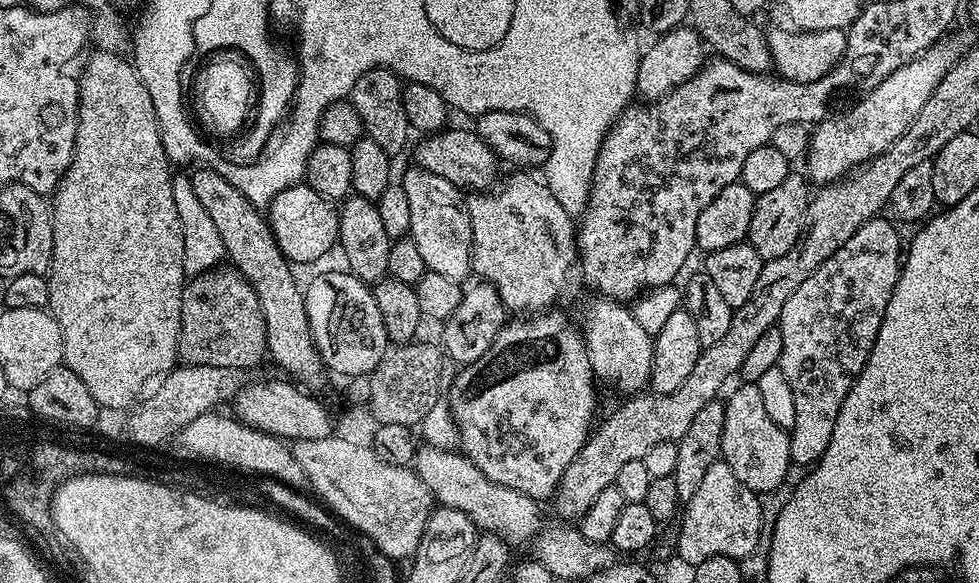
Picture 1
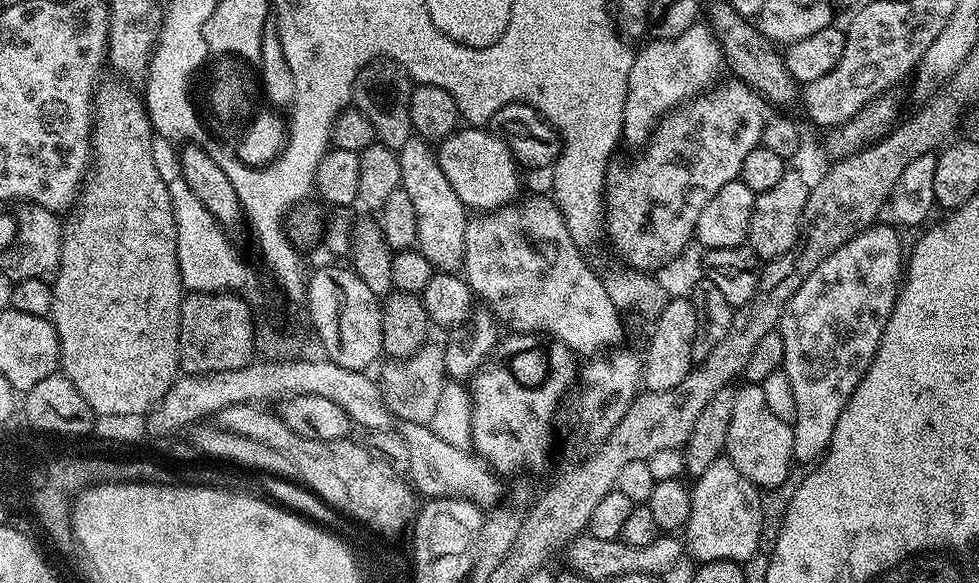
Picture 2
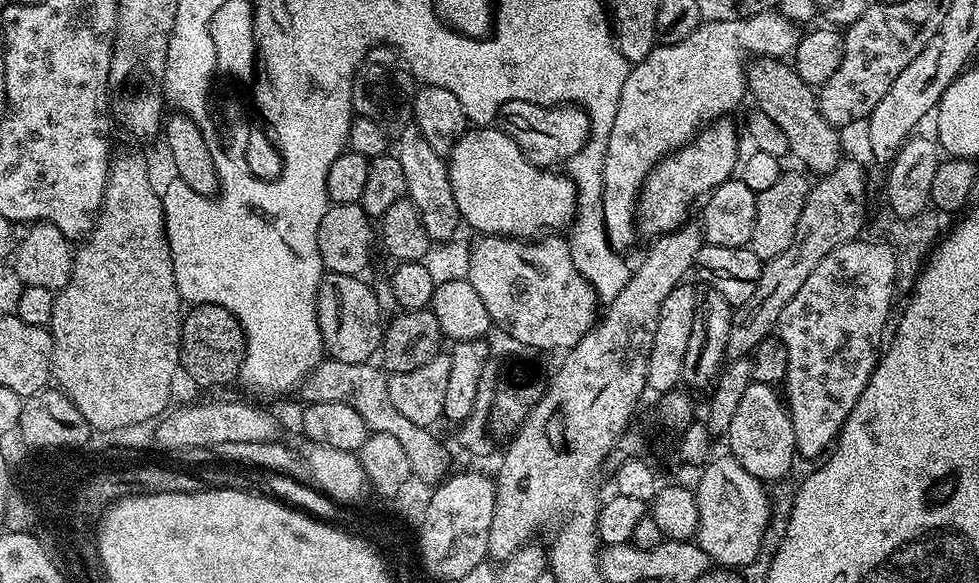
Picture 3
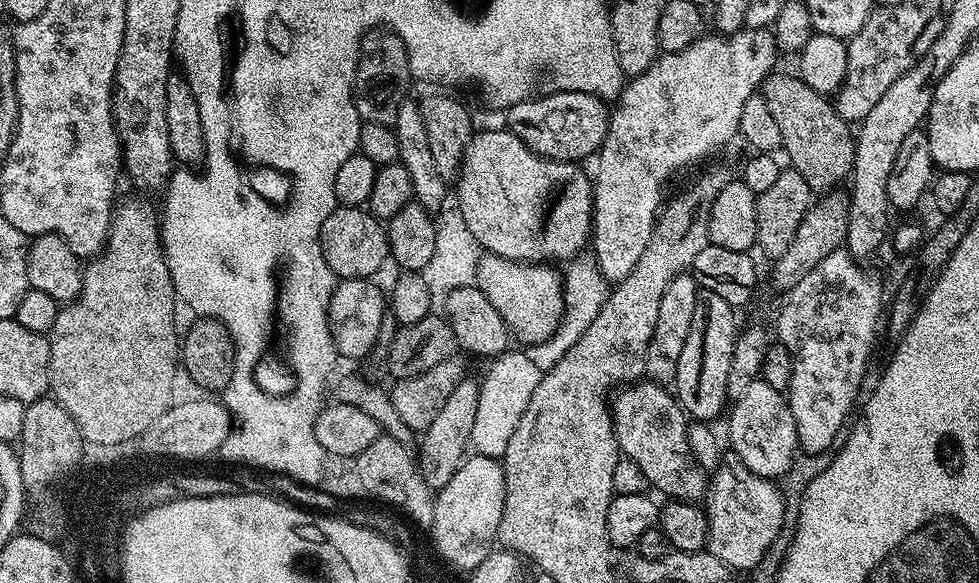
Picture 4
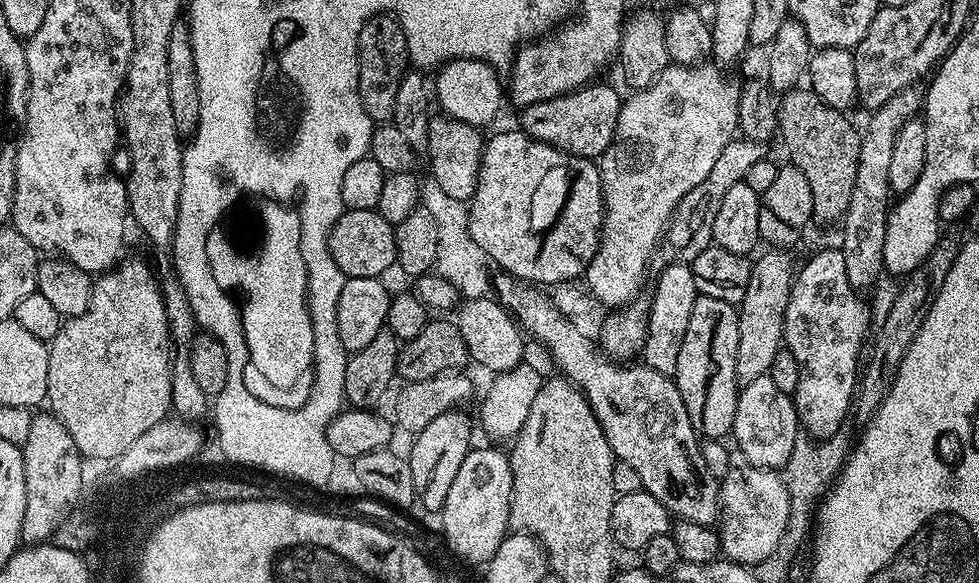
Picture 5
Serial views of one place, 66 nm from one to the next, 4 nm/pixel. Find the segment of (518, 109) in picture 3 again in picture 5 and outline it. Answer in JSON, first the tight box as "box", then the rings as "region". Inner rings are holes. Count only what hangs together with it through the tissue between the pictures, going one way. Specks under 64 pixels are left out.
{"box":[519,82,622,158],"region":[[[593,82],[583,88],[577,88],[575,92],[567,92],[565,96],[538,102],[523,109],[519,113],[519,127],[538,142],[546,142],[563,152],[599,158],[614,138],[614,128],[618,126],[622,103],[622,96],[610,85],[600,83]]]}

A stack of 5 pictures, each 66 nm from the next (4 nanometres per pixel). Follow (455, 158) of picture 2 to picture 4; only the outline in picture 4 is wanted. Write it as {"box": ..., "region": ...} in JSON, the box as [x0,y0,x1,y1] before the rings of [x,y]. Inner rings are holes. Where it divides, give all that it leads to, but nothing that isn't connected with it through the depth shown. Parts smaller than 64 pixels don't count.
{"box":[455,130,593,264],"region":[[[501,130],[501,132],[480,132],[477,131],[472,137],[472,141],[466,146],[464,157],[460,163],[460,170],[456,184],[456,199],[455,203],[458,205],[465,219],[466,225],[470,228],[471,234],[480,244],[481,249],[485,253],[501,256],[507,260],[522,260],[525,264],[543,264],[545,262],[556,262],[552,260],[564,260],[563,262],[571,262],[581,255],[580,248],[589,243],[592,234],[592,182],[593,177],[588,176],[583,172],[579,163],[570,160],[551,160],[545,156],[539,156],[530,151],[525,144],[518,139],[512,132]]]}

